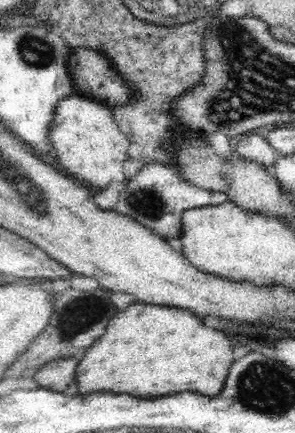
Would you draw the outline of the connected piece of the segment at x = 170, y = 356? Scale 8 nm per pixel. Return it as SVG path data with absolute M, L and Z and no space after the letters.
M133 303L133 305L128 305L127 309L122 309L113 317L113 321L109 321L105 333L93 341L93 345L89 346L89 349L86 349L83 358L78 363L75 358L65 358L65 359L56 359L50 361L48 364L45 364L43 367L40 367L37 373L34 375L34 380L37 381L38 387L47 388L53 390L54 392L64 392L69 384L72 384L74 381L77 382L77 393L81 396L93 395L97 392L107 392L111 391L113 393L123 393L129 396L139 397L142 400L152 400L149 397L165 397L171 396L176 393L181 392L199 392L207 397L215 397L220 393L221 388L225 385L225 380L227 379L227 374L229 373L229 368L231 364L235 361L233 359L231 345L231 339L227 335L223 335L223 332L220 330L215 330L211 327L208 327L203 323L203 320L198 318L192 311L183 309L183 308L168 308L168 306L158 306L151 304Z

